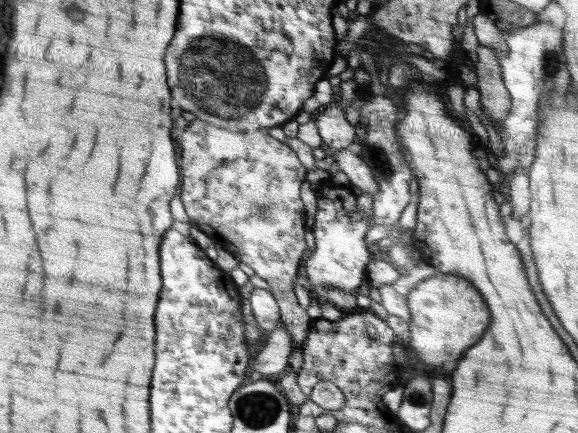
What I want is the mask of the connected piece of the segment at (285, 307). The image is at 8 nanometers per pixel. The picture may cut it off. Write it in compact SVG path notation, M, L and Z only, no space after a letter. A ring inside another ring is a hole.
M195 118L179 137L181 145L181 201L192 223L209 225L223 239L235 245L234 256L267 281L269 291L280 307L280 324L291 334L293 347L302 347L307 339L311 317L298 305L294 291L297 269L301 257L307 249L305 243L306 213L299 197L301 183L305 180L307 169L299 162L295 151L286 143L273 139L261 131L237 132L216 122L209 123Z

